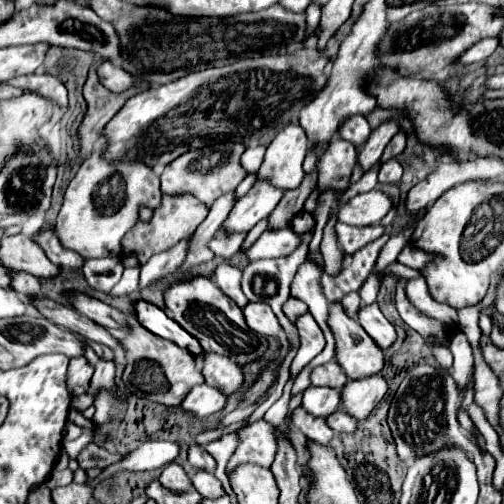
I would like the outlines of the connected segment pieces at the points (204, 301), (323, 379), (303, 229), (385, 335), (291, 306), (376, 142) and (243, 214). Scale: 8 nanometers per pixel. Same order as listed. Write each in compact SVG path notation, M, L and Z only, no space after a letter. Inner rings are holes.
M195 277L193 281L173 285L165 291L165 305L173 313L173 319L193 337L199 337L199 341L203 341L203 349L211 353L235 357L237 363L247 365L263 357L263 353L269 349L267 339L247 327L243 311L229 297L223 297L209 277Z
M329 361L321 367L315 367L311 373L311 385L325 385L325 387L343 389L347 381L349 379L347 379L345 371L337 365L337 361Z
M307 211L299 213L299 217L293 219L291 229L295 229L295 233L301 233L301 235L303 235L303 233L311 233L311 229L315 229L315 219L313 219L313 215L307 213Z
M377 303L369 307L361 307L357 321L367 329L367 333L373 337L373 341L379 343L381 349L389 349L395 343L397 339L395 325L381 313Z
M291 297L291 299L287 301L287 305L283 305L283 311L285 311L285 315L287 315L291 321L295 321L299 315L307 313L307 305L305 305L303 301Z
M385 121L379 129L375 129L369 137L369 141L365 143L365 147L359 151L359 167L363 169L363 173L367 173L369 169L373 169L385 149L385 145L391 141L391 137L397 133L397 125L393 121Z
M255 183L251 191L241 197L231 213L227 215L227 221L223 221L223 229L227 233L247 233L251 231L261 219L265 219L271 209L281 201L283 191L271 189L271 185L265 183Z

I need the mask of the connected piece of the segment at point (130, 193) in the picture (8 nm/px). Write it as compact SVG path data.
M101 141L91 157L83 161L77 175L71 179L63 207L55 221L55 235L65 249L77 251L83 259L91 257L121 257L121 241L127 231L139 221L139 207L157 209L161 205L159 177L149 165L139 159L107 161L103 157L107 143Z

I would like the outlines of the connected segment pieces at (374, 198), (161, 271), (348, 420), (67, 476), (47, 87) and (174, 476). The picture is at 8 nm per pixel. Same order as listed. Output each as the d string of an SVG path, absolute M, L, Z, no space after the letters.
M373 189L369 193L353 197L347 205L343 205L343 209L339 209L339 221L357 227L377 225L389 213L391 207L393 207L391 197L381 189Z
M181 241L179 245L175 245L175 249L167 249L163 253L157 253L155 257L151 257L141 267L139 289L145 289L145 287L157 283L159 279L175 273L175 269L179 269L179 265L183 263L183 253L185 251L187 251L187 241Z
M339 409L339 413L333 413L327 419L327 425L335 431L335 433L355 433L357 431L357 421L345 413L343 409Z
M63 469L63 471L51 471L51 475L47 477L47 487L51 487L51 489L55 489L55 487L59 487L59 485L67 485L67 483L71 483L73 481L73 471L71 469Z
M51 73L39 75L39 93L43 93L45 97L51 97L53 101L59 101L59 105L67 103L67 87L63 85L61 79L57 79Z
M169 463L169 465L163 469L159 481L161 481L167 489L171 489L171 491L189 491L189 489L193 489L193 483L191 483L191 479L187 477L185 469L183 469L181 465L177 465L177 463Z

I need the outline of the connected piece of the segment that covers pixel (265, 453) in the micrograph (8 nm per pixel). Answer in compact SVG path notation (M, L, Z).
M257 421L241 431L241 441L237 451L227 463L227 471L243 461L251 461L262 467L270 468L277 452L277 439L274 428L267 421Z

